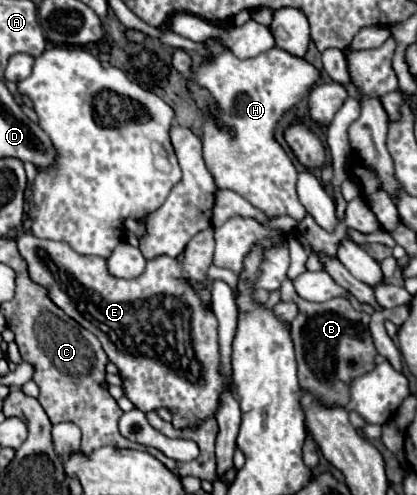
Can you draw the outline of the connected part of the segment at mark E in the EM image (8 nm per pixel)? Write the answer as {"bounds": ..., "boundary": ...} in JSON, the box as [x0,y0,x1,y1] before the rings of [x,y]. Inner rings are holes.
{"bounds":[19,229,225,427],"boundary":[[[205,229],[187,243],[183,263],[177,263],[169,255],[159,255],[147,261],[147,269],[141,277],[131,281],[113,277],[107,269],[107,261],[101,257],[79,255],[67,243],[39,239],[31,233],[23,233],[23,251],[19,253],[29,265],[31,279],[49,291],[53,303],[101,341],[109,361],[121,371],[125,397],[129,397],[137,409],[147,413],[149,409],[169,407],[175,427],[195,427],[217,411],[219,395],[225,387],[225,379],[219,373],[217,319],[211,309],[201,305],[189,285],[193,281],[207,281],[205,271],[213,263],[213,249],[213,229]]]}

